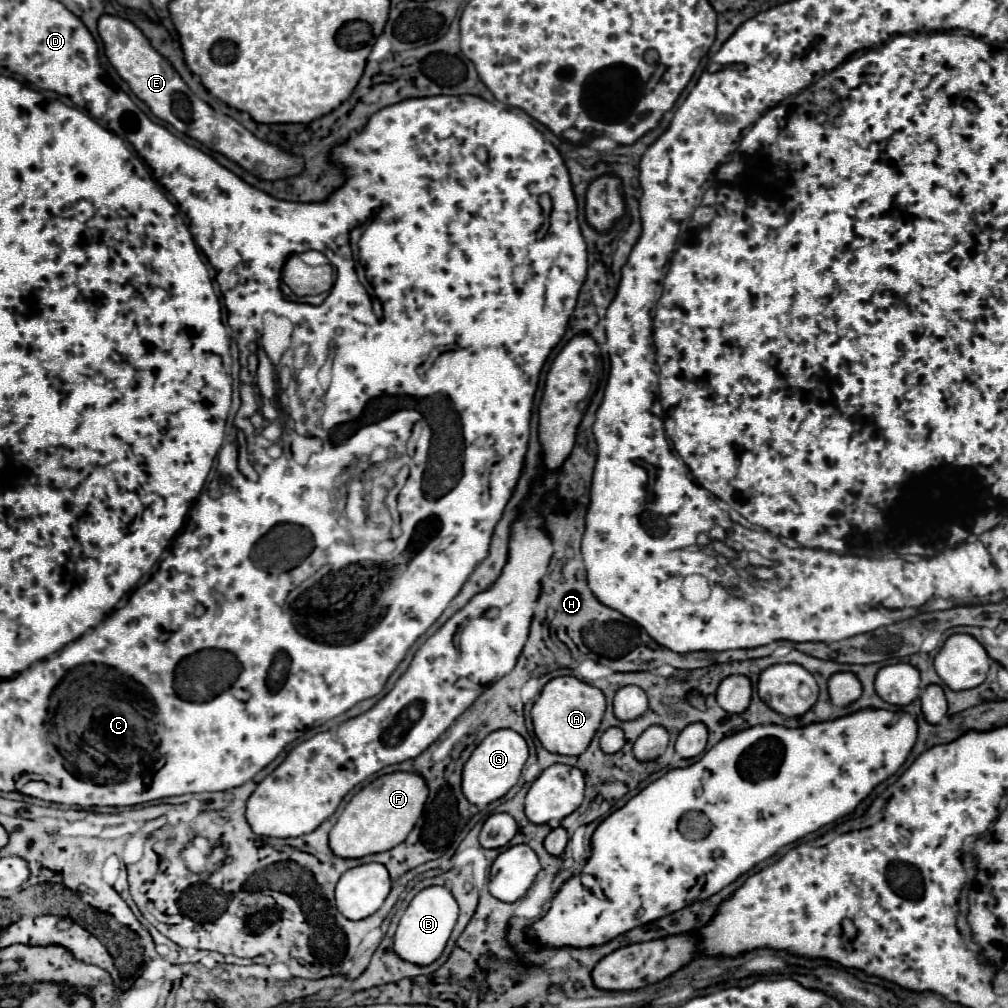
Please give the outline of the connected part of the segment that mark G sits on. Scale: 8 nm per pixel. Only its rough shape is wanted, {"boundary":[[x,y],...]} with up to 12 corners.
{"boundary":[[512,729],[492,731],[462,771],[478,807],[504,797],[528,759]]}

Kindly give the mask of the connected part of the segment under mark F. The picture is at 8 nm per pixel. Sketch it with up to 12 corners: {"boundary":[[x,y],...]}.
{"boundary":[[390,773],[360,789],[330,831],[330,849],[360,859],[414,829],[428,787]]}

